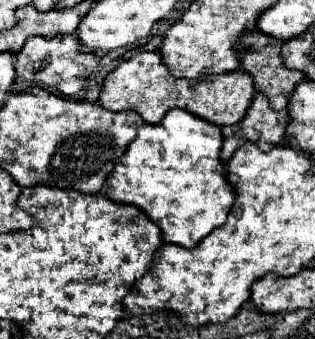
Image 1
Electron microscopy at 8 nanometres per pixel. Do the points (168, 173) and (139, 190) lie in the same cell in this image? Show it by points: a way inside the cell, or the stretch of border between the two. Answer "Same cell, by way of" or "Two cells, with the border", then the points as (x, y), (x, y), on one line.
Same cell, by way of (152, 182)

